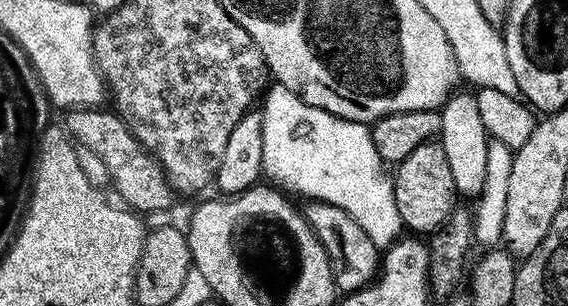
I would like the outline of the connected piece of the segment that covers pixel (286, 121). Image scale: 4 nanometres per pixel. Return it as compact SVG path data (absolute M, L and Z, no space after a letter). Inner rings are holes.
M276 83L271 93L268 91L267 106L263 114L263 171L269 177L280 180L284 189L292 188L303 196L311 196L312 201L323 200L338 208L343 208L369 234L369 238L380 250L386 250L400 239L404 231L401 214L397 214L395 182L388 165L374 145L372 129L366 124L343 120L323 109L307 105L295 93Z

